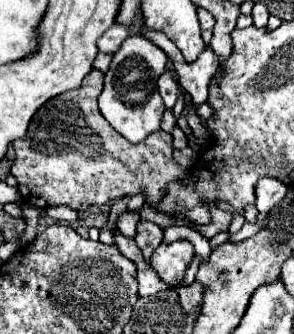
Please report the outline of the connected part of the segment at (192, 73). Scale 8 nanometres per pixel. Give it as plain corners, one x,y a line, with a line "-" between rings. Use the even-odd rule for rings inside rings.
144,27
142,35
146,35
150,41
158,43
158,47
172,59
174,71
178,73
178,83
190,93
192,101
196,105
204,103
208,99
210,81
218,71
218,55
212,51
212,47
206,47
204,53
194,63
186,63
182,59
182,53
176,49
176,45
170,43
170,39
164,37
162,33
156,33
156,31
150,31

